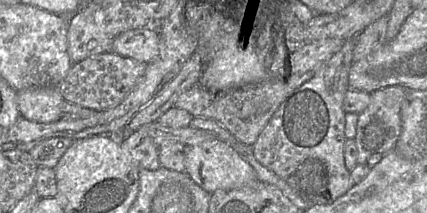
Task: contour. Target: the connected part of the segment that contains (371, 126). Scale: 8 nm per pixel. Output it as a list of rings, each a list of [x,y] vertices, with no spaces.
[[[389,86],[370,93],[370,103],[358,116],[356,135],[353,138],[358,151],[358,164],[365,165],[372,155],[386,154],[395,148],[402,133],[401,104],[407,90],[410,89],[403,86]]]

